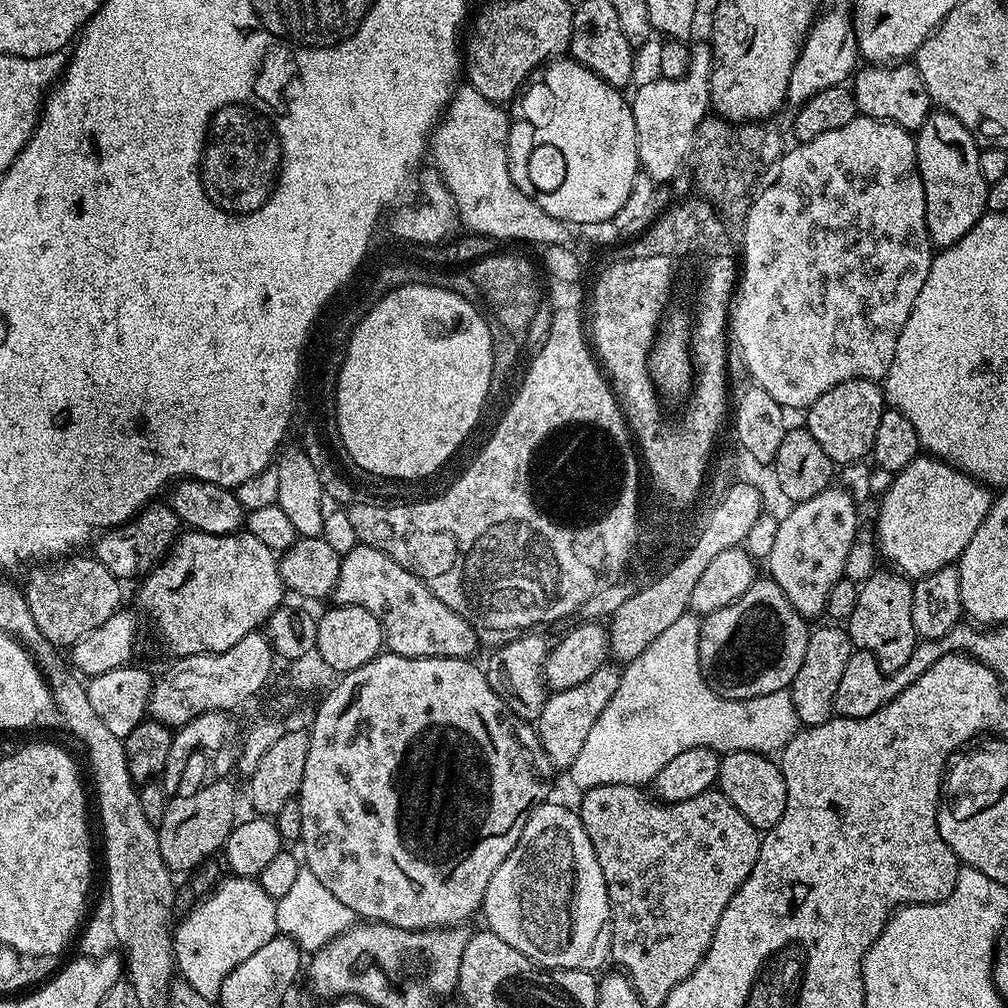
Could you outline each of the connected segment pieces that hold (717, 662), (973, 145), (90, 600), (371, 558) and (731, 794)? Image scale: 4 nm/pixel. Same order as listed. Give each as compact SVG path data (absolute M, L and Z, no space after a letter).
M757 578L730 606L703 617L698 658L704 681L727 700L749 700L788 688L806 658L809 631L809 621L790 606L778 585L771 578Z
M943 110L929 111L915 137L916 161L926 194L926 230L937 249L952 248L986 214L989 184L978 170L981 145L954 114Z
M84 554L61 559L51 566L37 567L33 571L37 572L29 578L28 584L23 585L24 597L30 606L30 614L34 614L34 623L38 626L38 630L42 630L42 634L46 634L48 641L57 646L77 644L82 637L90 634L90 630L102 626L106 618L110 618L122 608L120 604L121 581L114 574L110 574L110 570L106 570L106 566L102 566L100 560L91 555L88 555L89 557L80 555Z
M353 543L353 548L340 558L338 582L334 593L336 604L362 606L370 610L384 631L387 651L400 656L458 656L471 657L476 648L477 629L466 623L450 606L438 602L434 594L416 576L394 558L382 554L369 544Z
M730 752L721 755L716 784L718 791L730 798L734 806L738 806L742 818L761 830L776 825L788 805L786 782L779 763L763 752Z

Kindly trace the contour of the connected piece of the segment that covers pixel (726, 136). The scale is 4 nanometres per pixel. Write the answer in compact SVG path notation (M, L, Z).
M715 114L705 116L696 131L694 161L696 160L696 188L701 197L713 206L747 201L753 195L752 187L767 168L775 169L786 151L784 136L775 119L734 124Z

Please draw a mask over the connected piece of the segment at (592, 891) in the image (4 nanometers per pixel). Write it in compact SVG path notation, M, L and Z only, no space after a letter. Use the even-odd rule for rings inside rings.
M552 803L539 804L532 811L522 830L522 838L518 838L518 842L514 846L514 850L510 850L506 862L502 862L502 866L498 866L494 878L490 878L490 886L486 886L484 895L482 916L488 919L487 927L491 932L498 934L498 938L502 938L502 942L514 946L514 950L521 952L533 964L538 964L541 968L569 968L570 970L595 973L596 968L602 967L606 962L609 963L612 950L612 919L610 918L610 898L606 890L606 878L602 878L602 866L598 866L598 858L594 854L594 846L590 846L590 838L586 838L586 830L580 821L579 811L572 809L571 812L564 804Z

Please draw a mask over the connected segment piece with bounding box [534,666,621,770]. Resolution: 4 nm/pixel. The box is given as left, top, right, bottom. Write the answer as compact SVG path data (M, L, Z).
M605 666L594 670L586 682L578 682L578 686L570 686L561 692L552 692L548 701L542 706L540 719L535 721L534 727L540 734L540 741L546 750L553 769L571 769L574 758L582 751L586 738L594 722L598 722L598 714L606 710L606 702L614 698L614 690L618 690L621 669Z

